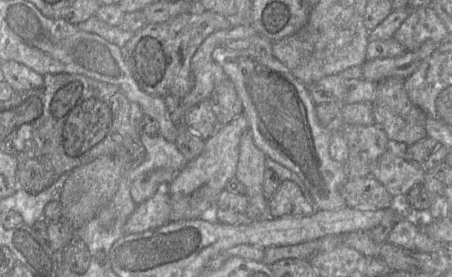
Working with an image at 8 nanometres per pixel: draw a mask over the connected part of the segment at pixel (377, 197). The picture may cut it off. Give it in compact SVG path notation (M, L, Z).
M372 176L347 180L341 190L346 207L360 211L378 211L393 208L397 201Z

